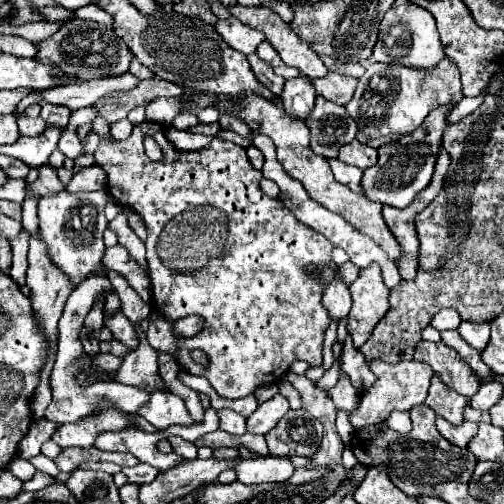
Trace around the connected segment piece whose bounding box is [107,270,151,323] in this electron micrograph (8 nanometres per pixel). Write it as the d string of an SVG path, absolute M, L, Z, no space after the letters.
M107 270L114 291L117 291L119 299L121 299L121 311L127 315L127 319L131 323L137 323L145 317L149 317L151 313L151 305L143 303L143 299L137 295L137 291L129 285L127 280L115 271Z

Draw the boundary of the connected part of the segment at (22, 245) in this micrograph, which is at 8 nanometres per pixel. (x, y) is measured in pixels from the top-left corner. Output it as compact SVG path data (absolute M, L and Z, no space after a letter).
M25 231L17 235L17 239L11 239L12 267L9 276L20 286L26 285L26 273L28 269L27 247L29 247L29 237Z

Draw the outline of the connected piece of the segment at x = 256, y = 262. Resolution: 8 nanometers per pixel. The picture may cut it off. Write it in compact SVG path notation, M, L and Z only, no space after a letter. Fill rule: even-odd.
M97 116L92 122L92 131L96 132L100 136L100 143L95 151L95 163L107 173L107 189L109 193L113 195L113 199L117 199L119 205L127 207L127 209L133 209L135 213L139 213L145 221L145 227L147 227L147 271L149 271L149 279L151 279L151 295L153 295L153 307L157 313L161 313L165 319L169 321L177 321L177 319L183 319L187 315L201 315L205 319L205 327L201 333L197 333L195 337L191 339L179 339L177 341L177 361L181 367L185 367L191 375L205 375L209 379L209 383L213 385L213 389L221 395L221 397L229 397L229 399L239 399L239 397L247 397L251 395L259 385L271 385L271 383L281 383L289 371L289 365L295 361L295 359L303 359L307 361L311 367L319 367L323 363L323 339L325 339L325 331L331 323L325 307L321 305L321 295L323 295L323 287L319 285L317 277L319 277L319 271L331 263L331 249L333 245L323 237L319 235L317 231L313 231L309 225L301 223L295 219L295 215L281 207L281 201L279 199L271 199L267 197L261 187L259 187L259 181L263 179L261 171L253 169L253 165L249 163L247 159L247 153L243 147L235 145L233 141L225 141L225 139L219 139L215 137L205 149L199 149L195 153L179 153L173 143L169 143L169 139L165 137L165 127L159 125L159 123L153 123L153 121L145 121L141 125L135 125L133 127L133 133L123 139L123 141L117 141L113 138L110 139L110 127L109 123L101 116ZM145 137L153 137L157 141L157 145L163 149L163 161L149 161L147 155L145 155L145 149L143 149L143 139ZM313 263L317 265L317 271L313 275L307 275L305 273L305 267ZM191 349L201 349L207 353L209 357L209 367L201 367L197 365L191 357L189 357L189 351Z

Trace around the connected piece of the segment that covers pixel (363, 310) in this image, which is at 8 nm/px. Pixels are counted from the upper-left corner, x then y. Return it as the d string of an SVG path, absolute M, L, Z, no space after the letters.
M377 263L359 271L359 277L349 285L353 307L347 321L347 331L359 349L371 335L373 327L389 309L389 289L383 283L381 269Z

